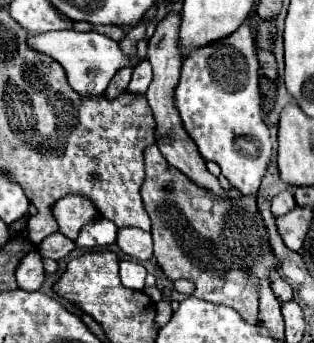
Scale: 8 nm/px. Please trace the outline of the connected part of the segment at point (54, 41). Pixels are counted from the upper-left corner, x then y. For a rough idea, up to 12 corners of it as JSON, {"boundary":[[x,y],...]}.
{"boundary":[[97,32],[29,36],[57,60],[73,90],[101,96],[141,58]]}

